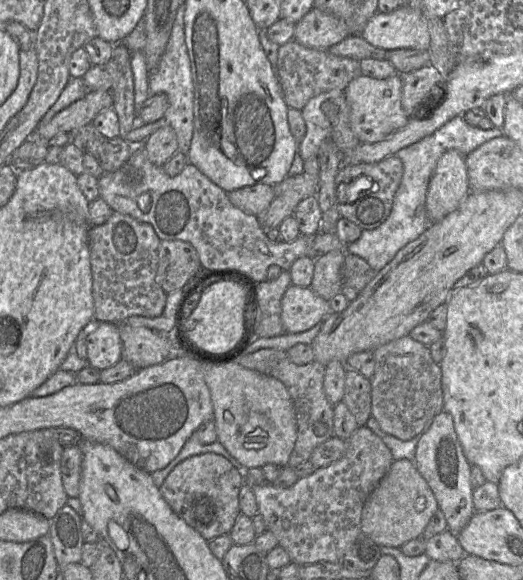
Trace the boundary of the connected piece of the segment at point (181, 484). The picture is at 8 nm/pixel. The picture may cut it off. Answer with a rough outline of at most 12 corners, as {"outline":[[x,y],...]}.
{"outline":[[208,452],[181,461],[160,492],[207,541],[241,514],[244,473]]}

